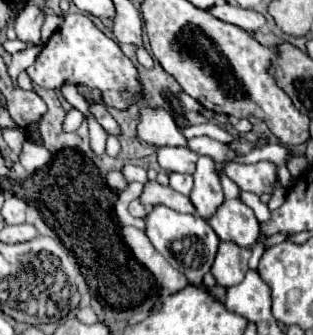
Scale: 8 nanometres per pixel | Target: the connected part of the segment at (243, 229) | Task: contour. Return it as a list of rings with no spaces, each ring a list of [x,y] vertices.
[[[219,166],[217,174],[223,184],[225,202],[221,204],[217,214],[213,214],[213,218],[209,218],[207,222],[221,242],[233,242],[239,248],[251,248],[259,238],[259,222],[253,210],[239,200],[239,186],[229,180]]]

